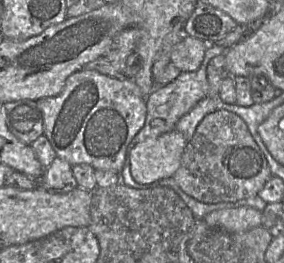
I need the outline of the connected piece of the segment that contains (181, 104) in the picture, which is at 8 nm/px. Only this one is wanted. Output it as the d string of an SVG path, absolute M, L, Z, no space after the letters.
M208 44L202 64L198 70L193 72L181 71L178 77L169 84L153 89L146 97L147 115L144 126L131 140L126 152L131 152L138 143L147 138L155 138L175 129L179 119L188 113L199 101L208 96L209 84L206 73L207 66L212 58L224 54L225 50L226 49L222 46Z

